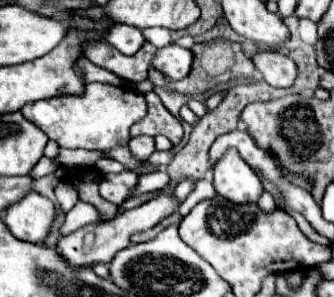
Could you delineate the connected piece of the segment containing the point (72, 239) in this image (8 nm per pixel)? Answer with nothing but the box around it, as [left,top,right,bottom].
[56,193,180,267]

